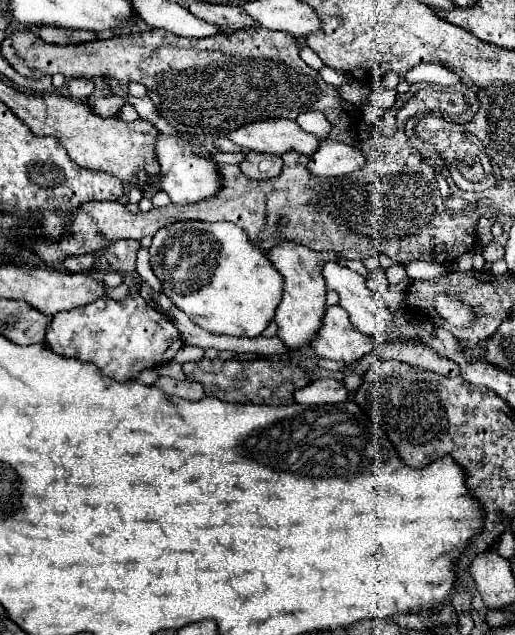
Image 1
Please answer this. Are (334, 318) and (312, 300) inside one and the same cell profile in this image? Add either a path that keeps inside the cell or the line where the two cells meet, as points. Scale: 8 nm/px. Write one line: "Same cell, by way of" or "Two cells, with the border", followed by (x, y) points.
Two cells, with the border (311, 346), (312, 340), (314, 340), (314, 338), (317, 336), (318, 330), (321, 328), (322, 318), (325, 314), (327, 307)

